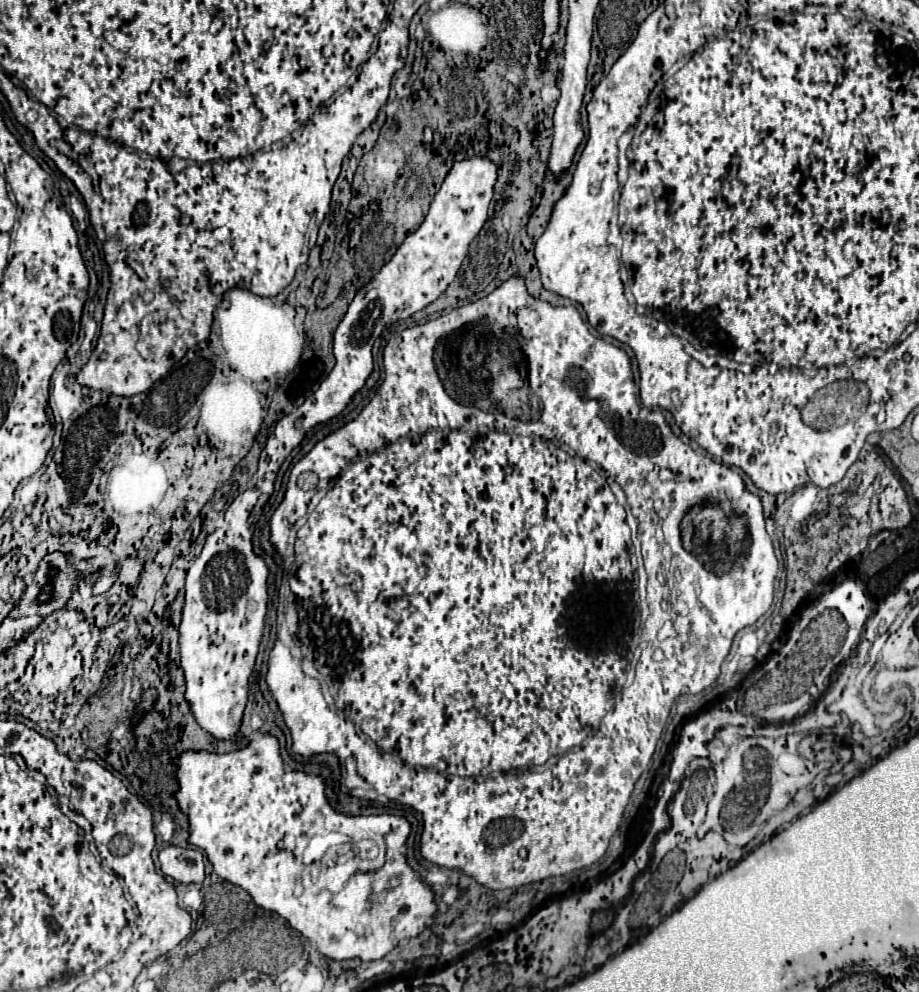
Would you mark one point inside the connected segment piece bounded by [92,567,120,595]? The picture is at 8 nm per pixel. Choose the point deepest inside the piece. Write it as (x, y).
(106, 580)

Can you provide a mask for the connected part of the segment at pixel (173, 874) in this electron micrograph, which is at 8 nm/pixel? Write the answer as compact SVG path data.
M168 845L160 851L160 869L166 877L178 883L202 883L204 881L204 855L198 849L182 849Z

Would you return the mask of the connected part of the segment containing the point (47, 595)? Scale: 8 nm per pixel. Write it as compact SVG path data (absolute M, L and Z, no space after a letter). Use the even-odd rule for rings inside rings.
M50 567L48 583L40 589L40 593L38 593L38 603L50 603L50 601L54 599L54 577L56 577L56 569Z

